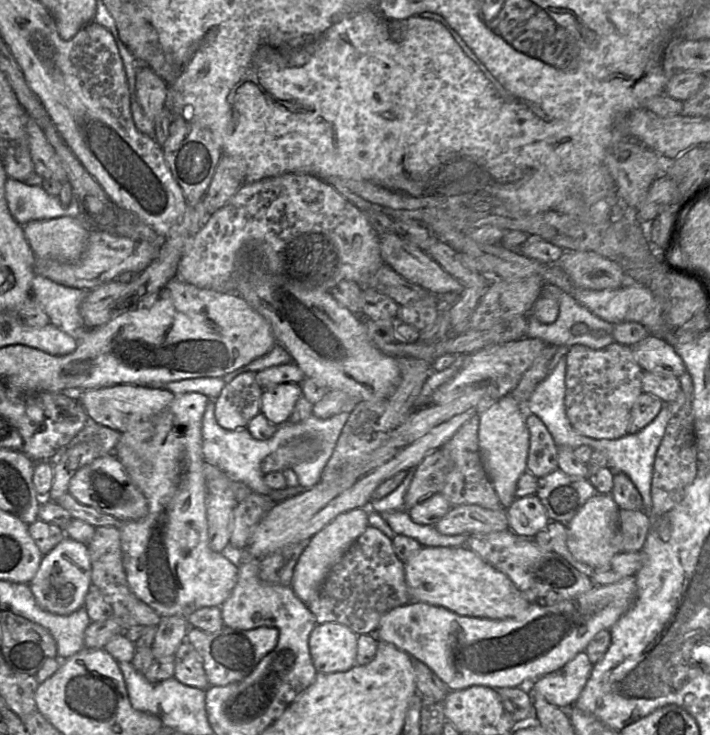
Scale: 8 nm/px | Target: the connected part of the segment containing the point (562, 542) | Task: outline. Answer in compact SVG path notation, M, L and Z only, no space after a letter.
M549 521L544 529L538 532L533 540L543 550L557 553L565 558L577 570L587 575L589 578L593 575L594 569L589 565L576 560L567 547L567 525Z

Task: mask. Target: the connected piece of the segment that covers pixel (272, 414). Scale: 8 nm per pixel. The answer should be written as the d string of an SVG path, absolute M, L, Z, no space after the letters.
M281 383L264 390L260 412L275 426L286 423L298 399L302 396L302 386L297 383Z

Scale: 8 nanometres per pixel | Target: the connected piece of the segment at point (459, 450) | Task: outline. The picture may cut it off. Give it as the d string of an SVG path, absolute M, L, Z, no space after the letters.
M479 416L472 417L442 446L452 460L453 467L440 493L443 494L452 507L479 505L490 510L498 510L502 506L480 458L478 442L479 424Z

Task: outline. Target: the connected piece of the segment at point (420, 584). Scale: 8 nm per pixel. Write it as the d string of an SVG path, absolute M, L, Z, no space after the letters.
M422 546L404 564L411 602L443 607L461 616L493 620L518 616L530 604L507 575L466 546Z

